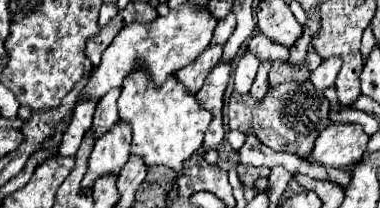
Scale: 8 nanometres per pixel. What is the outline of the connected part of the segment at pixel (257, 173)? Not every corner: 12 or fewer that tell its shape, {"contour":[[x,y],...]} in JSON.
{"contour":[[238,165],[238,177],[246,189],[256,189],[260,177],[268,167]]}

